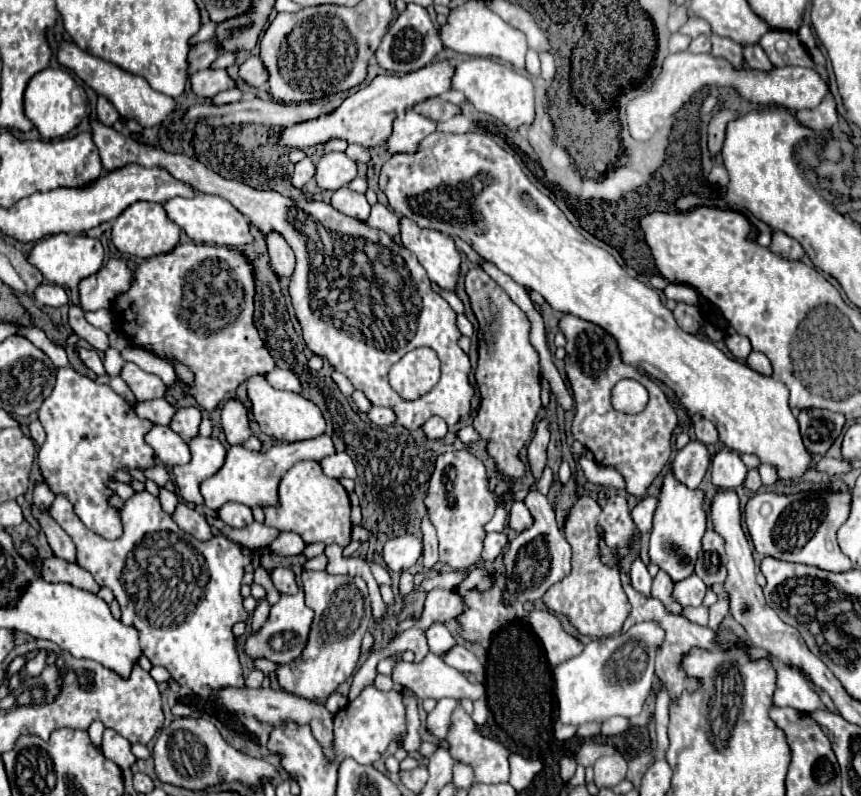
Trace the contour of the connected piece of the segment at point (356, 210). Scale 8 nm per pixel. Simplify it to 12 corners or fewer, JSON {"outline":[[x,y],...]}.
{"outline":[[349,187],[333,193],[331,207],[367,221],[371,205]]}

